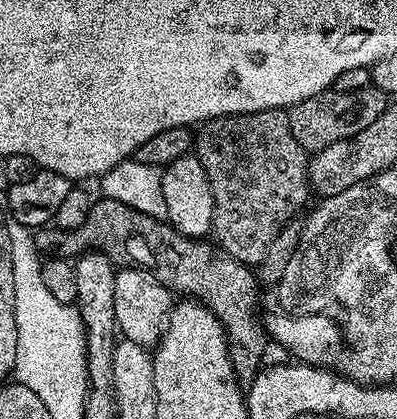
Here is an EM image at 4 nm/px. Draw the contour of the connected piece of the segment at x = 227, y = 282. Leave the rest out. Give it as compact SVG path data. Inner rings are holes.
M99 197L91 204L85 225L77 229L61 229L54 225L38 228L35 231L35 250L47 259L70 259L72 261L81 255L86 255L88 251L101 251L112 264L123 267L141 267L144 271L151 271L153 277L161 281L161 285L165 285L176 296L190 297L202 303L218 317L224 333L227 334L227 342L231 348L231 364L240 387L244 389L250 387L256 375L259 374L261 370L259 358L266 353L267 347L269 348L267 328L263 326L260 312L255 312L255 306L259 303L261 283L256 278L256 272L248 264L229 257L229 253L225 253L223 248L214 242L206 238L191 239L164 220L154 219L145 213L137 213L137 209L129 209L129 205L121 205L121 201Z

